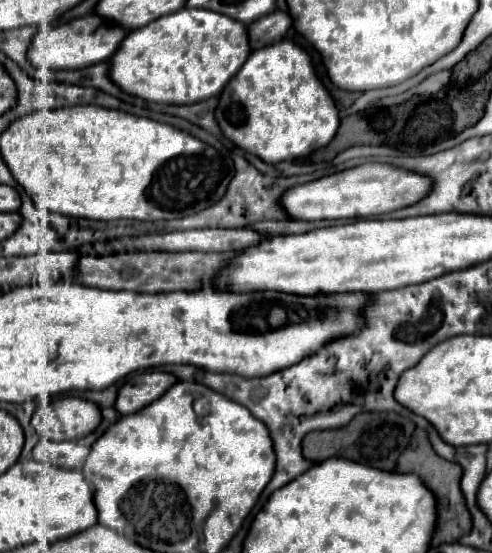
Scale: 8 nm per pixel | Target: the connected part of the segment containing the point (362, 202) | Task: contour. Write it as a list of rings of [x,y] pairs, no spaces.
[[[364,163],[344,169],[310,183],[290,187],[282,197],[282,209],[296,221],[324,221],[324,219],[370,219],[392,213],[396,209],[418,203],[430,193],[432,181],[428,177],[398,169],[386,163]]]

